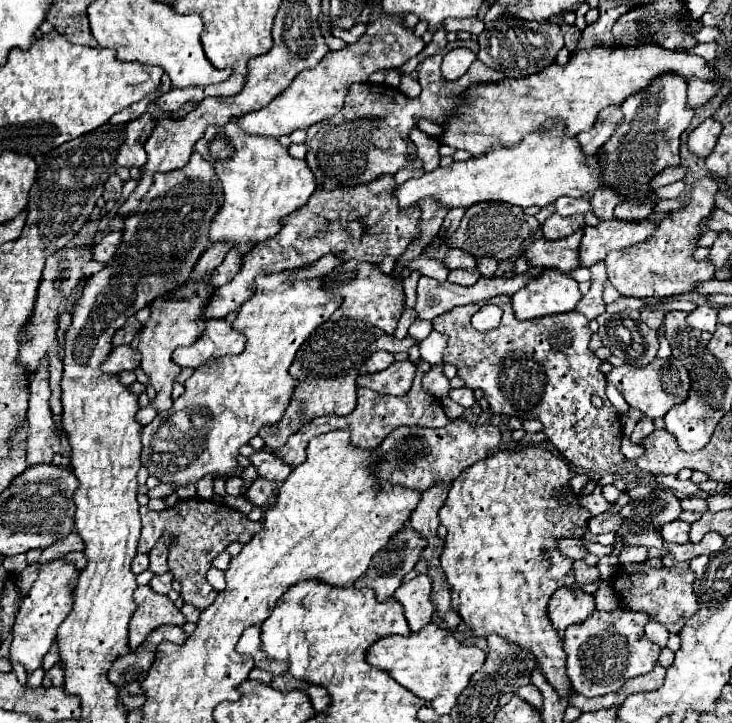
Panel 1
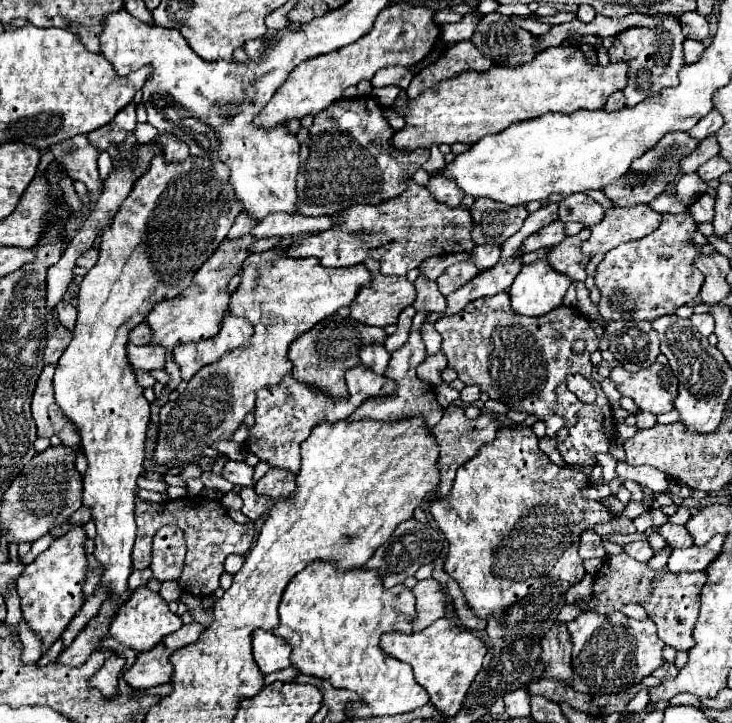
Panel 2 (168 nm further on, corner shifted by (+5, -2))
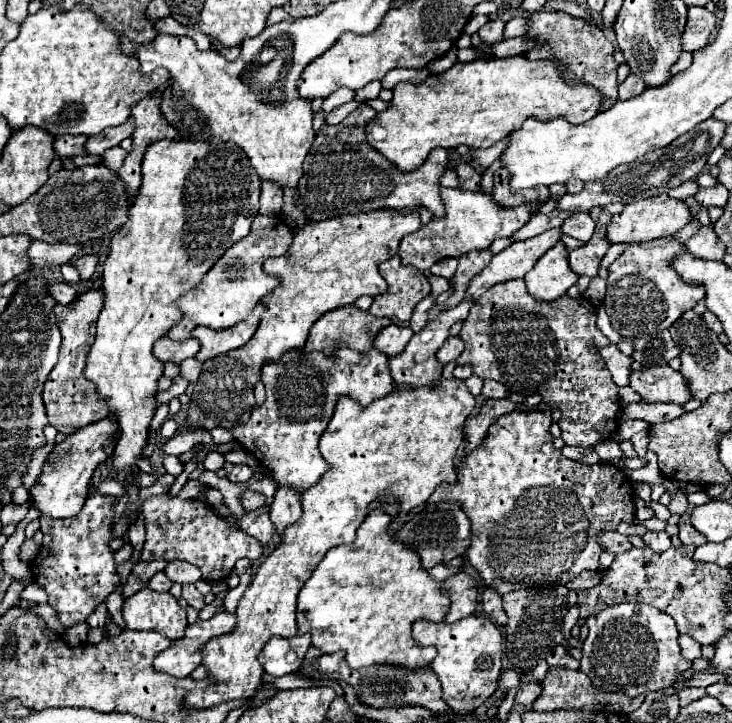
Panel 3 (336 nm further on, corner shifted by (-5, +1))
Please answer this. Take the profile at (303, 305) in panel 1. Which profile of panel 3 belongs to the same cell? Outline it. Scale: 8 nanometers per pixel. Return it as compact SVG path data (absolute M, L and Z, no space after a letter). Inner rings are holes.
M375 210L375 212L359 212L359 214L345 214L321 222L309 222L303 228L297 230L293 244L289 246L287 254L279 258L269 258L265 262L265 272L271 272L273 276L281 278L281 284L263 296L265 312L261 316L261 324L253 338L241 346L239 350L227 352L223 356L215 356L203 364L203 370L199 374L197 384L193 386L191 402L189 402L189 416L187 424L191 426L201 426L201 428L213 428L219 426L221 420L237 420L243 416L243 412L255 404L253 396L253 384L259 382L261 376L261 366L269 360L279 360L287 350L301 348L309 336L311 326L321 318L325 312L353 304L359 296L369 294L369 296L379 296L387 290L387 282L379 274L379 264L393 258L399 250L399 242L403 236L415 232L421 228L419 220L419 210L411 212L399 212L399 210Z

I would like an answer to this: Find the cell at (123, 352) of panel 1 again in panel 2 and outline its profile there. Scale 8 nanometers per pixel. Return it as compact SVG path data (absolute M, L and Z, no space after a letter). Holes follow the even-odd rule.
M127 345L127 357L129 357L129 365L137 371L149 371L149 369L161 369L161 365L165 363L165 351L163 349L153 349L151 345Z

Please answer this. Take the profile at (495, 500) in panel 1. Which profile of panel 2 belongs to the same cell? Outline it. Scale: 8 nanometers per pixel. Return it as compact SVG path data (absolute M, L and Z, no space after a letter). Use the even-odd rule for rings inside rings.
M523 427L523 429L501 429L495 437L495 443L489 443L485 445L485 449L481 449L481 453L477 453L475 459L469 459L465 465L461 465L457 469L457 477L455 477L455 483L449 491L449 495L445 499L435 499L431 501L431 515L433 519L437 521L439 529L445 533L447 541L449 541L449 553L445 557L445 573L451 575L457 583L459 583L459 589L463 591L465 599L467 599L467 605L473 609L473 613L481 619L489 619L489 617L495 617L501 625L505 623L505 611L515 605L519 599L527 597L529 593L533 593L535 589L539 587L545 587L547 583L553 583L553 581L567 581L571 585L579 583L585 575L585 569L583 569L583 561L581 557L577 555L577 547L579 547L579 535L585 531L585 529L593 529L597 523L605 523L611 519L611 515L605 511L605 507L599 503L599 501L587 501L581 497L581 487L587 487L589 481L587 481L587 475L577 469L577 467L559 467L555 463L549 461L547 457L547 463L543 465L543 453L539 451L537 447L537 437L533 435L531 427ZM531 515L537 515L537 521L529 521ZM503 545L503 571L505 575L499 577L495 575L495 563L499 561L499 549Z

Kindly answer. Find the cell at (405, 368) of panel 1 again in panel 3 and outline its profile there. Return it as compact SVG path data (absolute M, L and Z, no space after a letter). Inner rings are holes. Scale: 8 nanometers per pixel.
M339 346L335 354L305 352L303 348L289 350L277 362L263 364L261 382L265 384L267 400L251 412L245 424L235 426L231 432L269 470L277 486L291 486L297 494L315 486L329 470L319 452L319 438L333 416L339 396L345 394L359 404L371 404L393 390L387 354L377 348L355 352L347 346Z

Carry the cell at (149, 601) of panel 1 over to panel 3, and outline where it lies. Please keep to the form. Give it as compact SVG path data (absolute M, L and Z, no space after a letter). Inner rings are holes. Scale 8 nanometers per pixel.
M143 588L123 602L123 618L131 630L155 630L177 640L187 628L187 614L169 592Z

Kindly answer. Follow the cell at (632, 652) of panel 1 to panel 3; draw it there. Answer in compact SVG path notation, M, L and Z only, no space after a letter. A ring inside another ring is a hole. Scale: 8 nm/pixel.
M615 604L607 610L601 610L599 614L593 614L587 618L589 636L583 642L583 656L581 656L581 670L591 676L593 684L609 690L609 692L625 692L627 696L637 694L649 694L649 692L665 692L675 688L675 678L681 676L685 670L693 666L691 660L685 660L681 656L681 648L677 644L677 628L675 622L663 614L661 610L655 610L647 604Z

